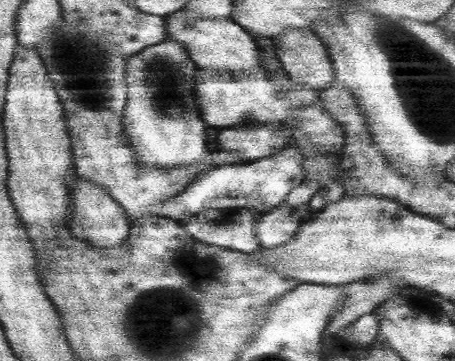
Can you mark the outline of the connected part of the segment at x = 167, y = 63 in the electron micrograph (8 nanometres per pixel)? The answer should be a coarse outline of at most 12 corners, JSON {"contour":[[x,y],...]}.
{"contour":[[173,40],[128,62],[124,129],[150,168],[202,160],[198,70]]}

